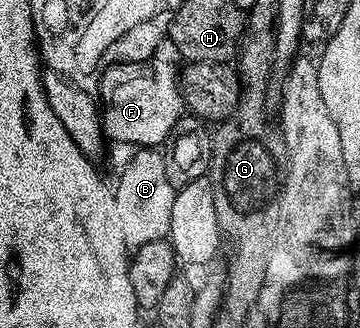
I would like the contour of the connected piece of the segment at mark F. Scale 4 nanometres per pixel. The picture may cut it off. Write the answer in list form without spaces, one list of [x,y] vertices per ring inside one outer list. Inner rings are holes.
[[[151,57],[135,63],[114,63],[102,75],[100,84],[100,114],[102,130],[107,140],[132,143],[138,149],[154,149],[165,144],[174,133],[174,126],[183,118],[182,89],[178,86],[179,72],[166,59]]]

